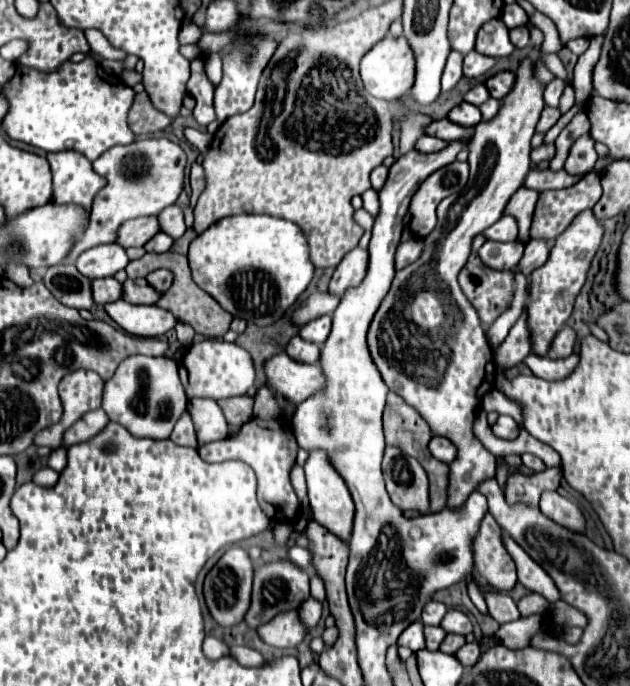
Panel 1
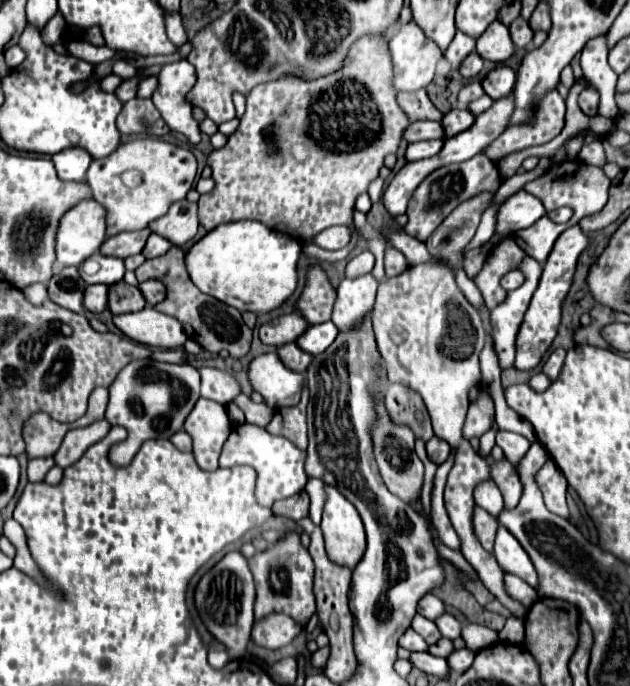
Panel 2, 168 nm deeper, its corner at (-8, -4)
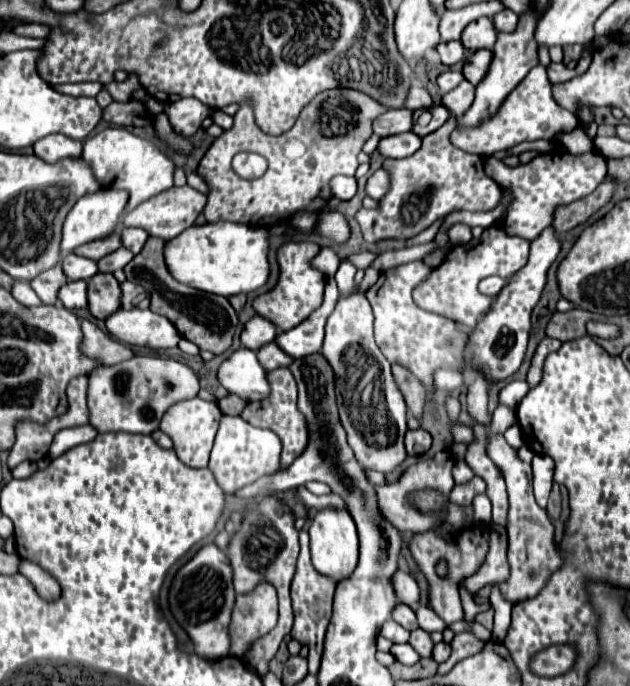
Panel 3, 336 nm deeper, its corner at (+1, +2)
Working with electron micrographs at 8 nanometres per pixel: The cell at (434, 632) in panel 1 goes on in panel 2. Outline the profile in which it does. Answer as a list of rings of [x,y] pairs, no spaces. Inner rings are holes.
[[[420,614],[414,616],[414,620],[412,620],[412,628],[414,628],[414,630],[416,630],[416,632],[418,632],[430,646],[442,638],[442,634],[440,634],[440,630],[436,628],[436,624],[434,624],[432,620],[422,618]]]

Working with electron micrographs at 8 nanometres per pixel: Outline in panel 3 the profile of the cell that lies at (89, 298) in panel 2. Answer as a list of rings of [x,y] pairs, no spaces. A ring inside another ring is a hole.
[[[77,280],[63,284],[63,288],[59,288],[59,300],[67,310],[87,308],[87,282]]]

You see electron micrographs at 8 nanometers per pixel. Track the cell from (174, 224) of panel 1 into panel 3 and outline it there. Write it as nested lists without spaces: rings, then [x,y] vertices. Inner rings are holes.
[[[185,184],[181,188],[173,186],[167,192],[161,192],[159,196],[153,196],[151,200],[139,204],[139,208],[135,208],[135,212],[123,214],[123,226],[137,226],[137,228],[143,228],[149,236],[171,240],[171,238],[179,236],[185,228],[195,224],[197,216],[203,212],[205,204],[207,204],[207,196],[193,190],[189,184]]]

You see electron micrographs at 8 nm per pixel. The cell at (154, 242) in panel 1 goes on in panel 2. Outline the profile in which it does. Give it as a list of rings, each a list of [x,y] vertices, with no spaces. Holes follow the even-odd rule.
[[[152,234],[142,250],[142,254],[146,258],[156,258],[156,256],[164,256],[168,250],[172,248],[172,242],[168,242],[166,238],[160,238],[158,234]]]

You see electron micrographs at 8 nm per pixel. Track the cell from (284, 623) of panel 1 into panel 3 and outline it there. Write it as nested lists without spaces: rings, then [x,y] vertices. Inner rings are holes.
[[[263,582],[249,594],[239,594],[235,600],[235,612],[231,612],[231,656],[241,658],[249,646],[263,634],[271,632],[277,624],[277,592],[271,584]]]

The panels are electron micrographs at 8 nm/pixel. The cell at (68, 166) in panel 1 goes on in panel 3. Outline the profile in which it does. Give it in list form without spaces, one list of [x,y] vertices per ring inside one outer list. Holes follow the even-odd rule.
[[[55,134],[55,136],[45,136],[43,140],[37,140],[33,150],[45,162],[57,162],[61,158],[81,156],[81,142],[71,140],[71,138],[63,136],[63,134]]]

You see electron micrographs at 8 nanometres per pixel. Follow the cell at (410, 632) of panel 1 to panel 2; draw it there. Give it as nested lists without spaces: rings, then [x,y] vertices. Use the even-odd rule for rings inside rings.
[[[408,628],[408,630],[402,634],[400,646],[406,648],[406,650],[410,650],[410,652],[426,652],[426,650],[428,650],[428,644],[424,642],[424,638],[422,638],[418,632],[414,632],[412,628]]]

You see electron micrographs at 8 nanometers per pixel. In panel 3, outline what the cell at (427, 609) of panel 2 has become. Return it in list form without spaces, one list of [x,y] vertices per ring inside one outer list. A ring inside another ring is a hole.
[[[399,570],[395,572],[393,576],[393,588],[395,588],[395,596],[399,602],[403,604],[415,604],[419,602],[419,588],[417,588],[417,582],[413,580],[411,574]]]

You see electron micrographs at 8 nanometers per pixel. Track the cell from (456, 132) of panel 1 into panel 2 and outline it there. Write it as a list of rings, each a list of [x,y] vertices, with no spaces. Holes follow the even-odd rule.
[[[414,122],[406,128],[404,138],[408,142],[420,140],[444,140],[444,128],[440,122]]]

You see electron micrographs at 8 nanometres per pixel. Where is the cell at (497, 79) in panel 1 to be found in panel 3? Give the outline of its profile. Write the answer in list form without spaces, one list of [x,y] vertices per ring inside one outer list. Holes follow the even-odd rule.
[[[479,50],[479,52],[473,52],[467,60],[465,60],[465,66],[463,66],[463,76],[471,82],[471,84],[479,84],[481,78],[487,74],[489,70],[489,64],[491,64],[491,50]]]

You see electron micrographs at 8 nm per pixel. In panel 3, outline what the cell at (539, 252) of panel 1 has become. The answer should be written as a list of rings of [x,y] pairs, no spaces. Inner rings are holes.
[[[489,276],[489,278],[485,278],[485,280],[479,282],[479,292],[481,292],[481,294],[487,294],[487,296],[497,296],[499,290],[501,290],[505,284],[507,284],[507,282],[505,282],[503,278],[499,278],[499,276]]]

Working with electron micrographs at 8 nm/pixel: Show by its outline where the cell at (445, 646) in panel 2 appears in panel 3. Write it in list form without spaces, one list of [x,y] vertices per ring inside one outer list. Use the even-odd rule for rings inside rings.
[[[421,628],[413,630],[411,636],[409,636],[409,644],[415,648],[415,652],[419,652],[421,658],[429,658],[431,656],[431,650],[433,650],[433,642],[429,638],[429,634]]]

